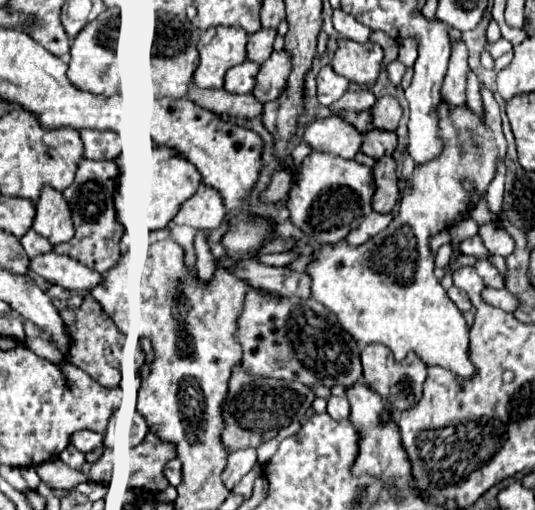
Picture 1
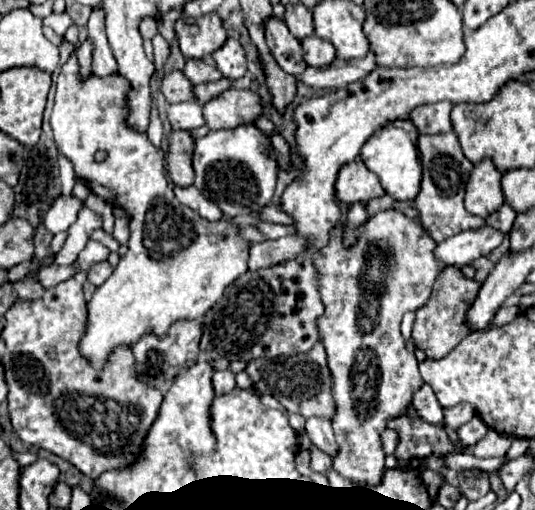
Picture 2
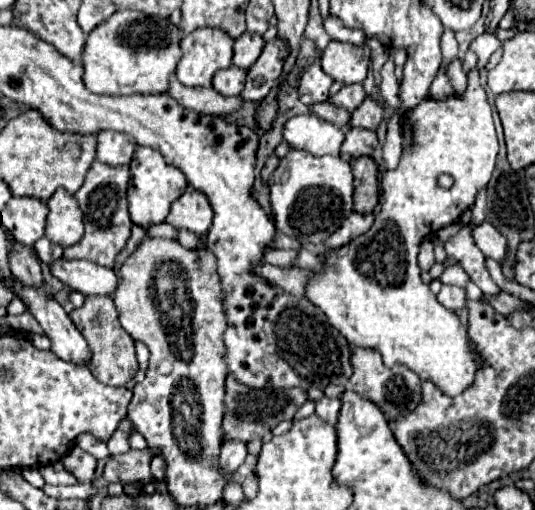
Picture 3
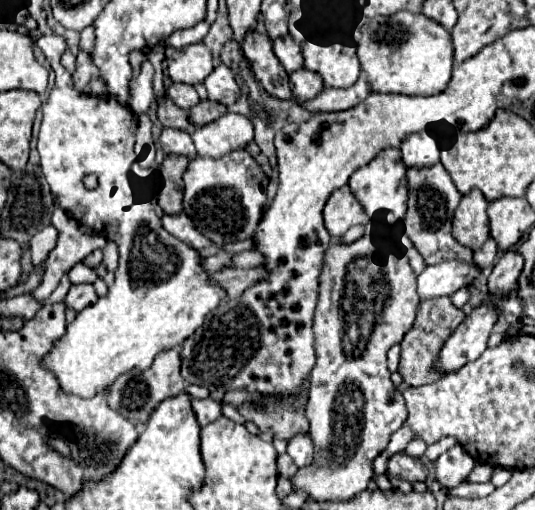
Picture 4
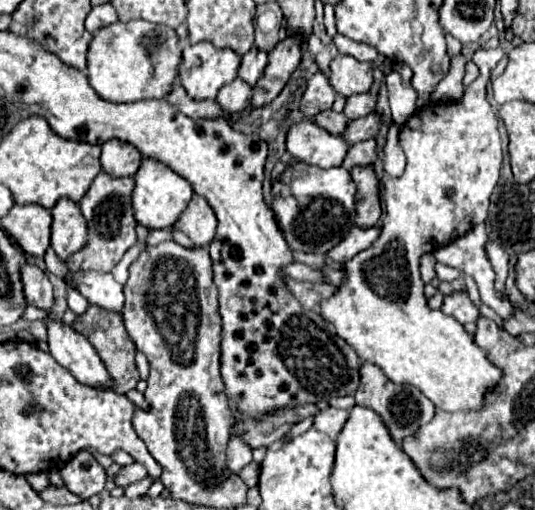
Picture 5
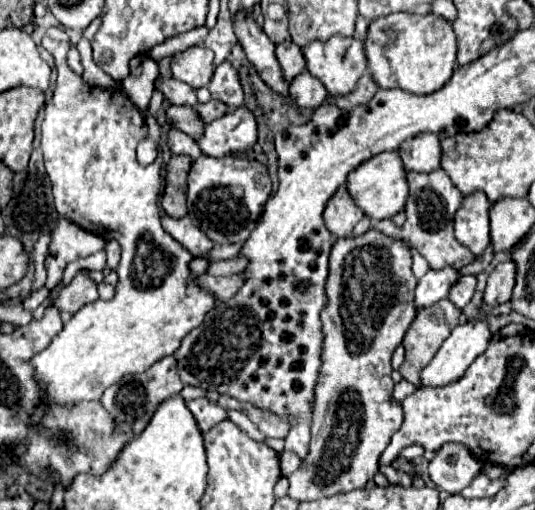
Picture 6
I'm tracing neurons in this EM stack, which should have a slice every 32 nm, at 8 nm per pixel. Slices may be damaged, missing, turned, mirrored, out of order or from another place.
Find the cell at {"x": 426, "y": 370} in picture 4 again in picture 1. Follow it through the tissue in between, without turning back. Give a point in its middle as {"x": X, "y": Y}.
{"x": 107, "y": 355}

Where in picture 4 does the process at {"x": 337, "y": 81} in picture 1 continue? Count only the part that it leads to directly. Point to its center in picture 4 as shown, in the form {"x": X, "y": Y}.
{"x": 220, "y": 86}

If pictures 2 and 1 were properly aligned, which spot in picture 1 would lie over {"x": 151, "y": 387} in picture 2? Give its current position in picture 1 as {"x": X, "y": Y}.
{"x": 409, "y": 414}

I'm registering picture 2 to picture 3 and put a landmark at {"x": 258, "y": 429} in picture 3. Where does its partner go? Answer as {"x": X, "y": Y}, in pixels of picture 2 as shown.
{"x": 292, "y": 402}

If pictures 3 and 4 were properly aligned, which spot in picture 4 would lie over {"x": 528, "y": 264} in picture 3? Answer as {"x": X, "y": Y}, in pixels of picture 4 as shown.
{"x": 6, "y": 264}

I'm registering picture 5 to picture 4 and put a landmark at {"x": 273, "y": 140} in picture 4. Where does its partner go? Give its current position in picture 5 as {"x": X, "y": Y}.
{"x": 267, "y": 150}

